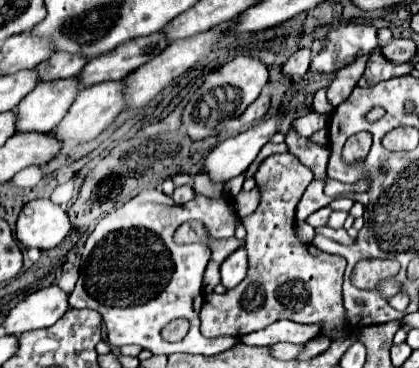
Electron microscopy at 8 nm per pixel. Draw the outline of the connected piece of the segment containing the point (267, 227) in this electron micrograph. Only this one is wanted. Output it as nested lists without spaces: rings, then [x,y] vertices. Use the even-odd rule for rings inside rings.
[[[285,152],[285,154],[273,154],[265,158],[259,170],[255,172],[255,180],[257,180],[257,186],[261,188],[261,204],[251,216],[243,218],[243,226],[247,230],[245,250],[249,256],[249,272],[245,280],[233,290],[227,290],[221,296],[219,294],[205,296],[205,302],[201,308],[201,334],[207,338],[215,338],[223,334],[243,336],[243,334],[267,328],[275,320],[285,318],[297,324],[321,324],[322,335],[331,339],[342,338],[347,333],[343,294],[341,294],[345,258],[321,252],[317,246],[301,242],[295,232],[295,206],[299,204],[305,188],[311,184],[313,174],[293,154]]]

